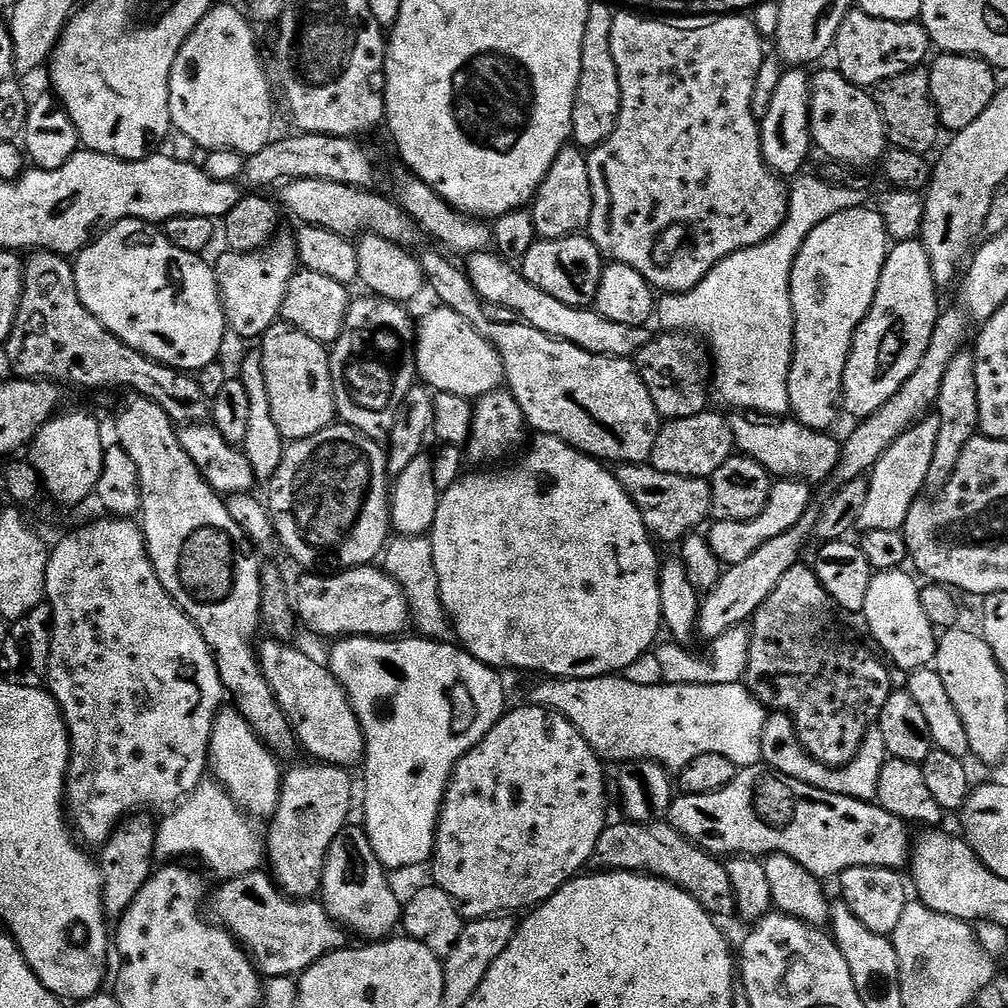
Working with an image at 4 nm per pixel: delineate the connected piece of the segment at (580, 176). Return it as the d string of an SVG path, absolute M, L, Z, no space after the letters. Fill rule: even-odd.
M575 146L563 148L558 158L554 158L550 174L546 174L530 205L537 237L542 240L561 240L567 236L583 233L587 229L593 210L594 198L590 190L588 157Z

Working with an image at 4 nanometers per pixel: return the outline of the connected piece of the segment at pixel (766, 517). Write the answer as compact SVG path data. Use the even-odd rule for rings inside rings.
M780 478L773 483L772 492L766 502L766 510L762 510L762 514L758 514L758 518L747 522L716 520L707 529L706 535L708 544L719 558L721 565L731 566L738 562L746 562L746 558L750 558L750 554L754 554L754 550L758 550L758 546L770 542L770 538L778 538L778 534L795 526L802 518L802 514L806 514L806 510L813 503L811 491L813 492L813 489L805 481L795 478Z

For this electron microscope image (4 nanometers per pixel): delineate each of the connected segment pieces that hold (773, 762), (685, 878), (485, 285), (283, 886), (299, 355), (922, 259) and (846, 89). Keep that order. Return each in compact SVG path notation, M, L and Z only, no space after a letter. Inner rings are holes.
M772 712L766 726L762 728L761 761L779 776L794 778L798 782L806 782L806 786L814 786L818 790L826 790L830 794L842 794L855 800L875 801L878 794L878 774L882 774L882 766L888 761L889 754L886 742L882 739L879 727L873 726L864 735L858 754L846 766L831 768L814 757L808 755L796 739L796 725L786 712Z
M667 822L655 824L609 823L598 838L591 863L606 872L642 872L670 882L690 894L711 916L736 916L734 886L730 882L725 861L711 856L694 842L690 842Z
M495 251L476 252L467 257L466 264L468 281L484 304L501 304L514 310L523 323L532 325L534 330L542 330L542 334L550 338L565 340L590 354L621 358L635 357L648 344L650 332L647 327L622 326L622 322L610 322L610 318L602 318L602 314L592 308L566 306L566 302L558 302L558 298L546 294L546 290L534 286L515 263Z
M307 762L283 773L280 785L280 801L276 807L276 815L271 821L272 829L266 832L266 860L270 867L270 875L285 895L293 898L312 898L319 893L320 883L324 877L324 863L328 857L334 838L342 829L349 827L348 815L352 812L352 776L347 768L339 768L333 764Z
M277 322L269 332L264 333L258 350L262 354L262 366L266 370L270 414L274 414L278 434L282 434L284 441L310 438L329 428L337 419L329 349L314 342L314 338L307 334L302 334L302 330Z
M901 240L893 243L882 266L882 278L874 294L868 317L854 334L850 358L846 362L842 408L845 413L863 418L874 414L918 370L918 362L930 346L936 320L942 311L938 285L930 264L930 254L919 240Z
M839 70L820 72L811 77L812 101L808 129L812 132L812 143L820 148L832 160L840 164L849 164L852 168L868 168L872 163L883 161L885 152L889 151L888 131L882 122L882 114L876 105L875 95L867 88L854 86Z

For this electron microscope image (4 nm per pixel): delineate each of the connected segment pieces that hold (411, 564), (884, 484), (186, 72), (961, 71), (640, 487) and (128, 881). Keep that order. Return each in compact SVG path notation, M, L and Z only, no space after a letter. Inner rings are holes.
M396 536L385 547L382 553L382 567L388 575L394 578L394 582L400 584L400 588L404 591L404 597L408 600L408 610L410 613L411 623L417 628L421 637L430 640L440 640L447 637L450 632L450 621L444 611L444 603L440 597L440 587L438 586L438 574L434 570L434 550L432 542L428 536Z
M929 414L923 420L916 421L912 427L906 429L901 436L878 458L867 477L868 493L866 503L862 506L862 518L858 518L856 528L861 533L870 530L901 531L906 522L906 514L910 514L910 506L921 499L925 491L930 461L934 458L934 445L938 443L938 418Z
M217 3L188 35L188 41L182 46L170 70L170 118L177 133L180 131L186 139L193 140L203 150L234 150L247 158L258 154L258 150L262 150L262 146L273 139L274 88L270 83L269 73L267 76L260 65L260 52L256 49L256 36L252 33L253 25L245 13L244 16L232 4Z
M951 54L937 55L937 60L931 61L928 68L930 78L930 94L934 106L938 110L941 129L955 134L966 130L970 122L975 122L978 114L990 106L990 102L996 97L998 83L996 84L997 69L979 60L976 56L954 56Z
M651 463L622 464L615 469L614 475L634 506L638 506L642 522L646 522L648 531L657 541L679 545L684 537L693 535L709 523L712 516L712 485L707 479L666 474L652 467Z
M133 814L121 820L99 849L100 877L104 880L104 915L109 921L118 922L124 917L134 898L138 898L138 890L146 886L154 871L152 860L156 856L158 824L148 816L151 815Z

